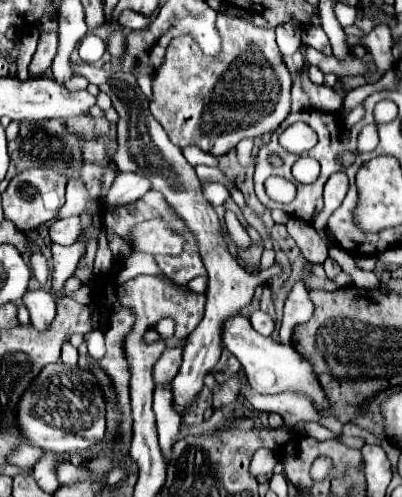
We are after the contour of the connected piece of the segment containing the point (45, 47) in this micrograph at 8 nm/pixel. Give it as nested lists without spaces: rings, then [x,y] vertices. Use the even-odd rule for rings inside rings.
[[[51,30],[51,32],[43,32],[39,36],[39,46],[37,46],[37,52],[33,54],[33,60],[29,64],[29,74],[31,78],[43,74],[47,68],[51,68],[51,62],[57,54],[57,48],[59,48],[59,36],[57,36],[57,30]]]

